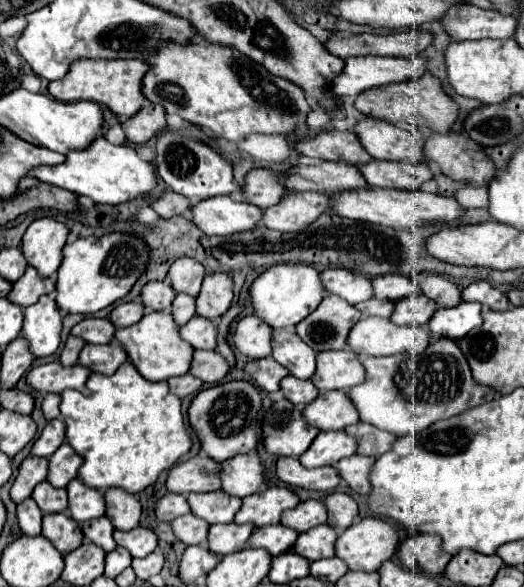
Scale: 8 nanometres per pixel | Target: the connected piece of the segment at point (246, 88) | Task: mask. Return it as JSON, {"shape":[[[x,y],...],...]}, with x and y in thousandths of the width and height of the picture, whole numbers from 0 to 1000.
{"shape":[[[323,73],[307,80],[300,90],[281,97],[281,107],[292,111],[277,135],[273,135],[273,158],[284,172],[307,175],[319,193],[342,196],[357,203],[361,210],[406,223],[410,233],[433,237],[433,240],[464,240],[479,227],[502,227],[502,230],[548,230],[567,220],[567,213],[582,213],[586,196],[594,189],[582,158],[559,145],[548,135],[517,128],[506,114],[490,111],[487,104],[475,104],[464,90],[452,90],[448,83],[422,80],[414,73],[361,73],[361,77],[338,77]]]}

